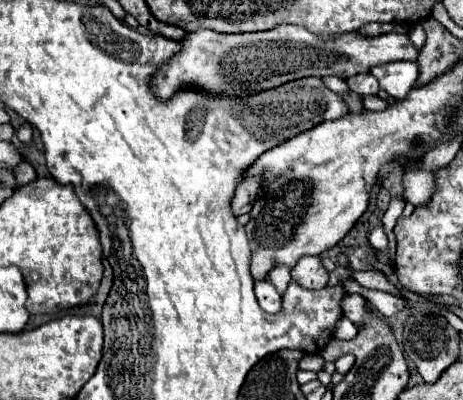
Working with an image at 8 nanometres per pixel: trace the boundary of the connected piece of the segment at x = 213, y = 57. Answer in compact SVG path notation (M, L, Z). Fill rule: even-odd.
M277 25L261 33L215 33L199 29L185 35L183 51L177 53L153 79L153 89L159 99L169 99L179 87L195 85L209 95L249 97L281 83L301 77L335 75L349 79L367 73L375 65L391 61L417 61L419 51L413 47L409 33L387 33L365 37L359 33L343 33L337 39L323 39L299 25ZM393 57L393 59L387 59Z

